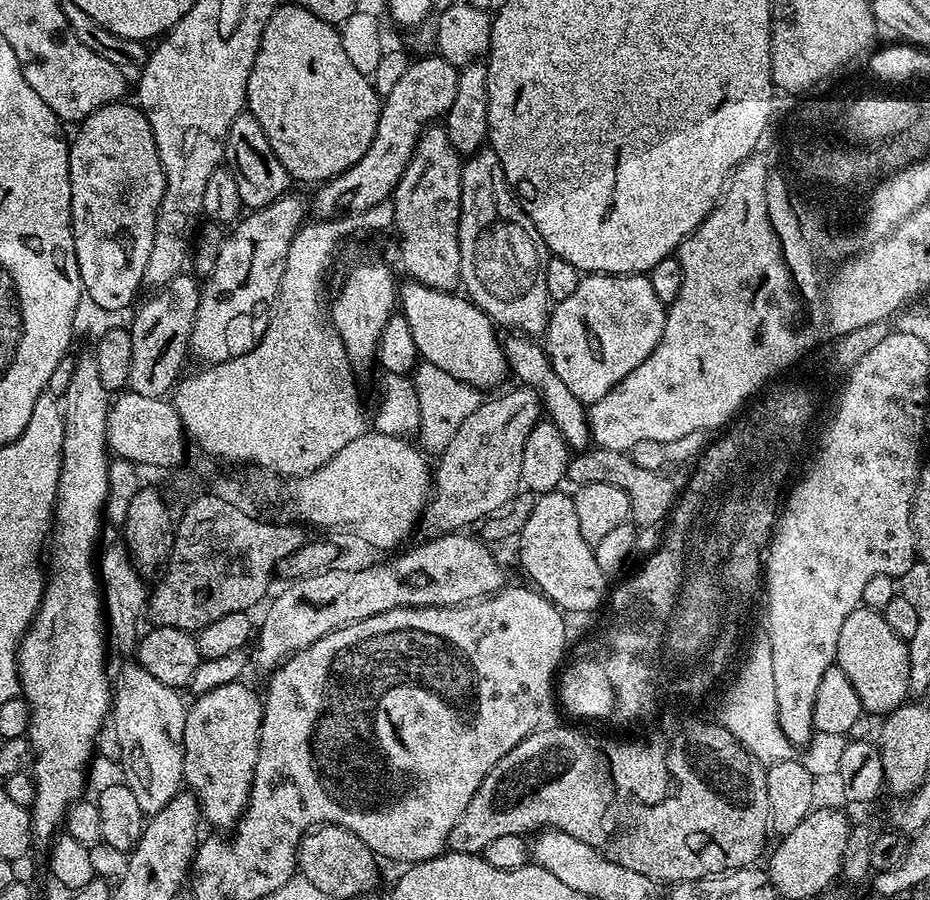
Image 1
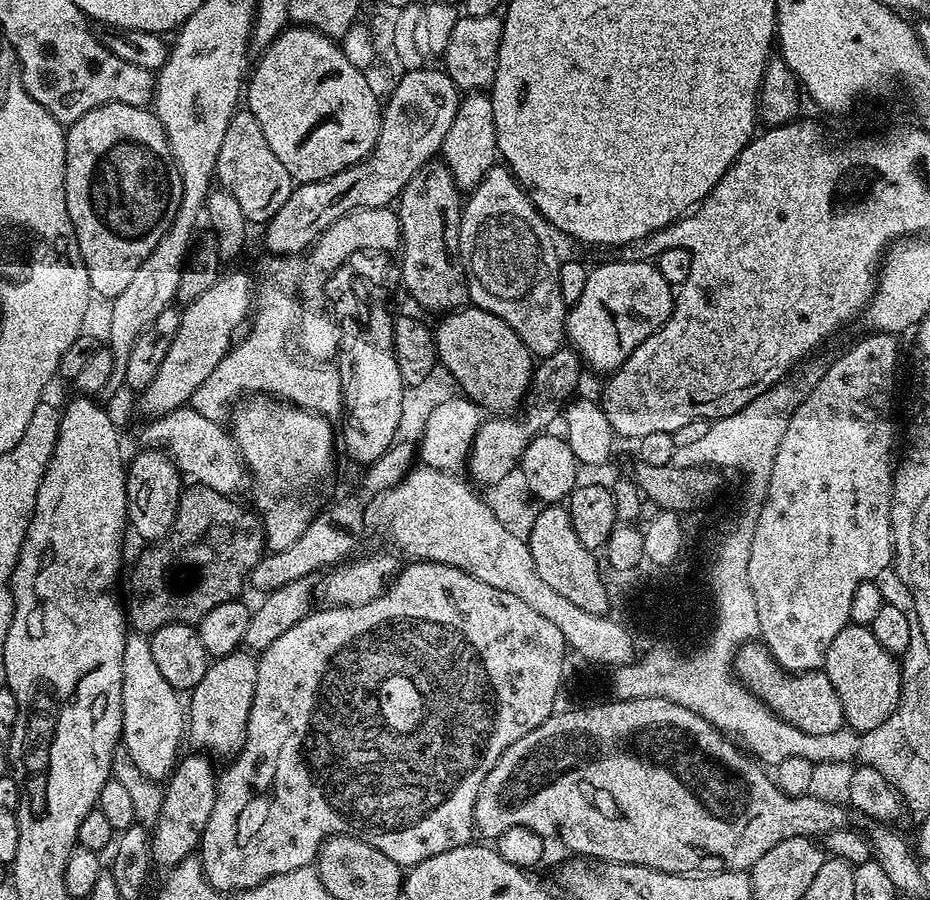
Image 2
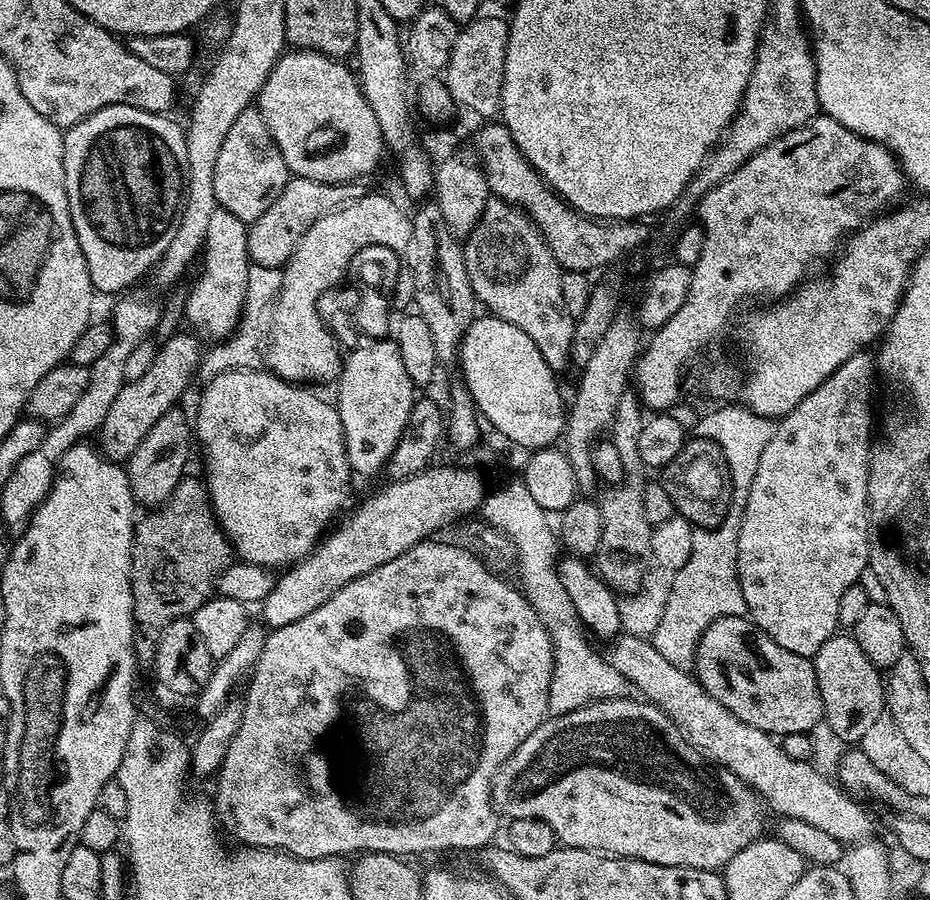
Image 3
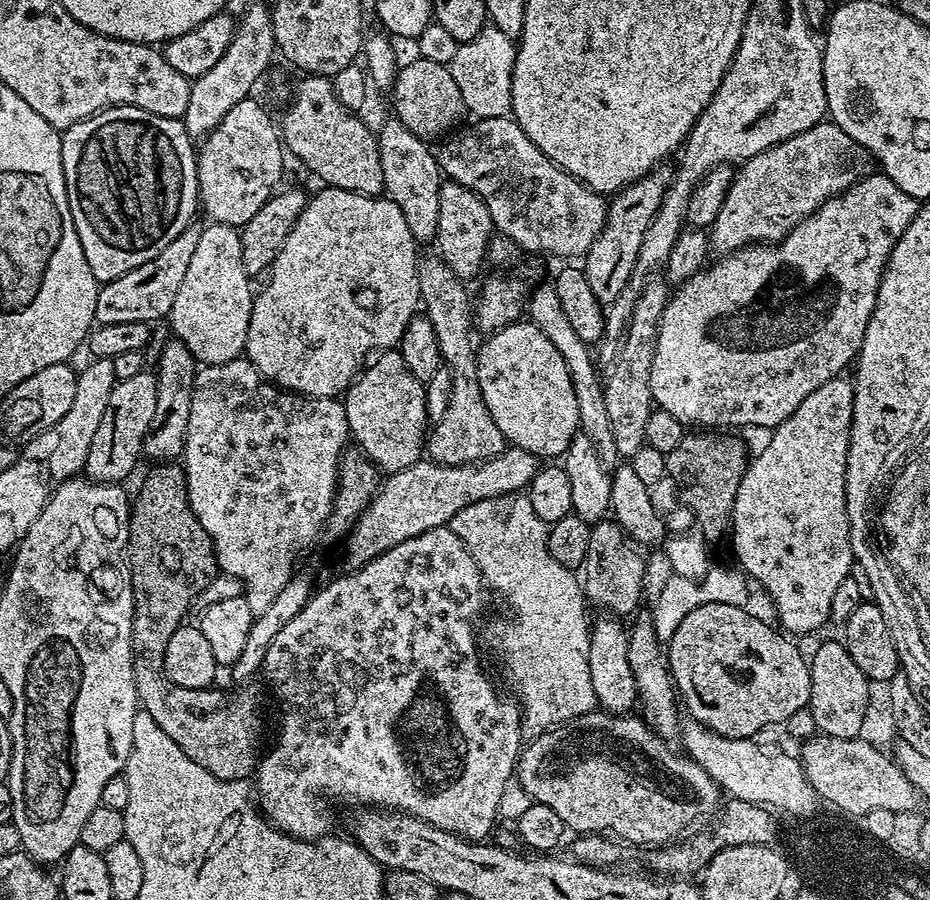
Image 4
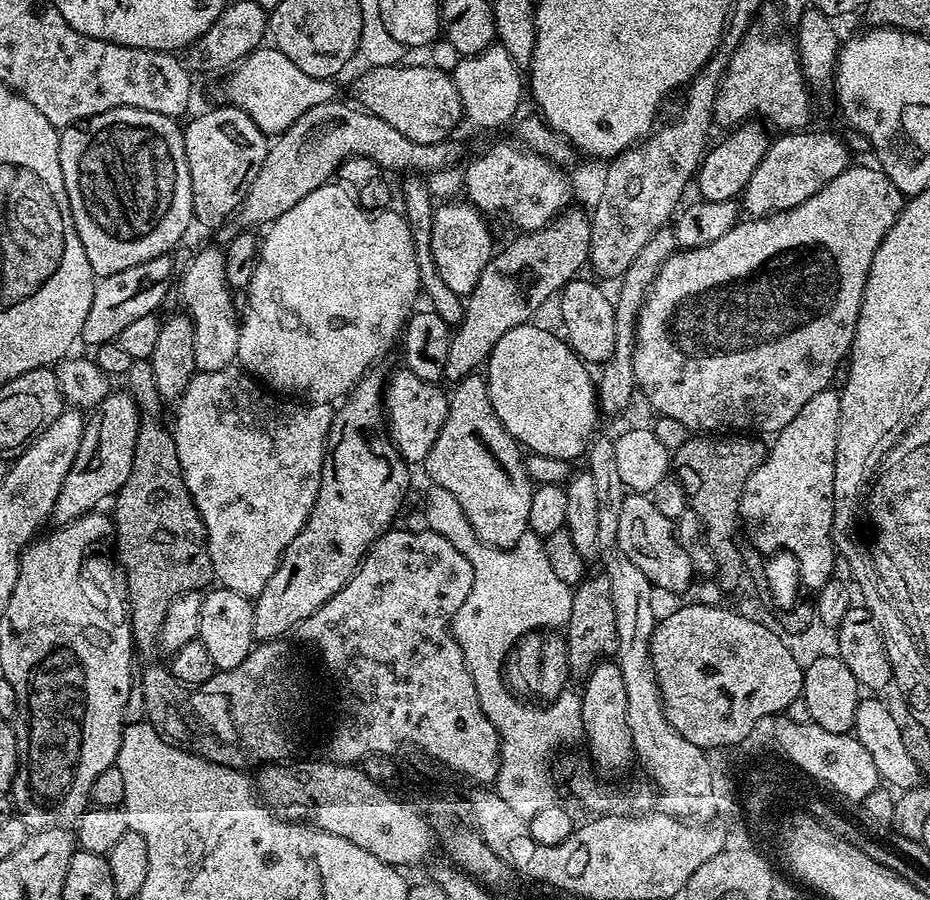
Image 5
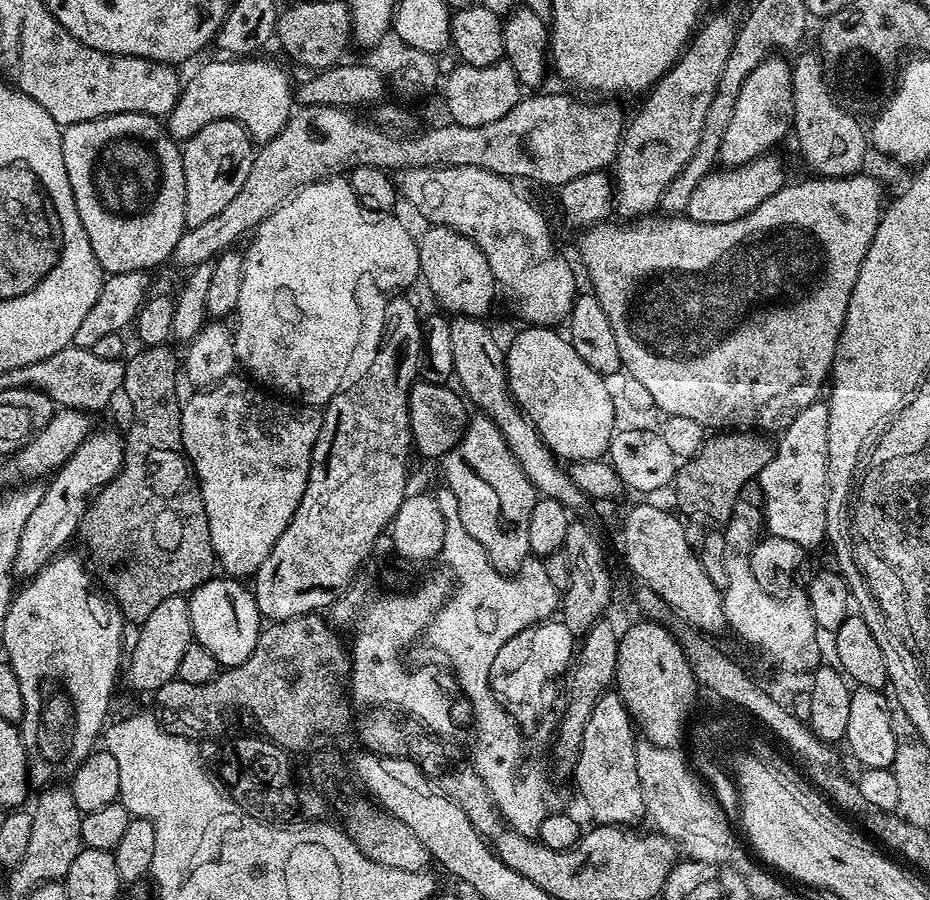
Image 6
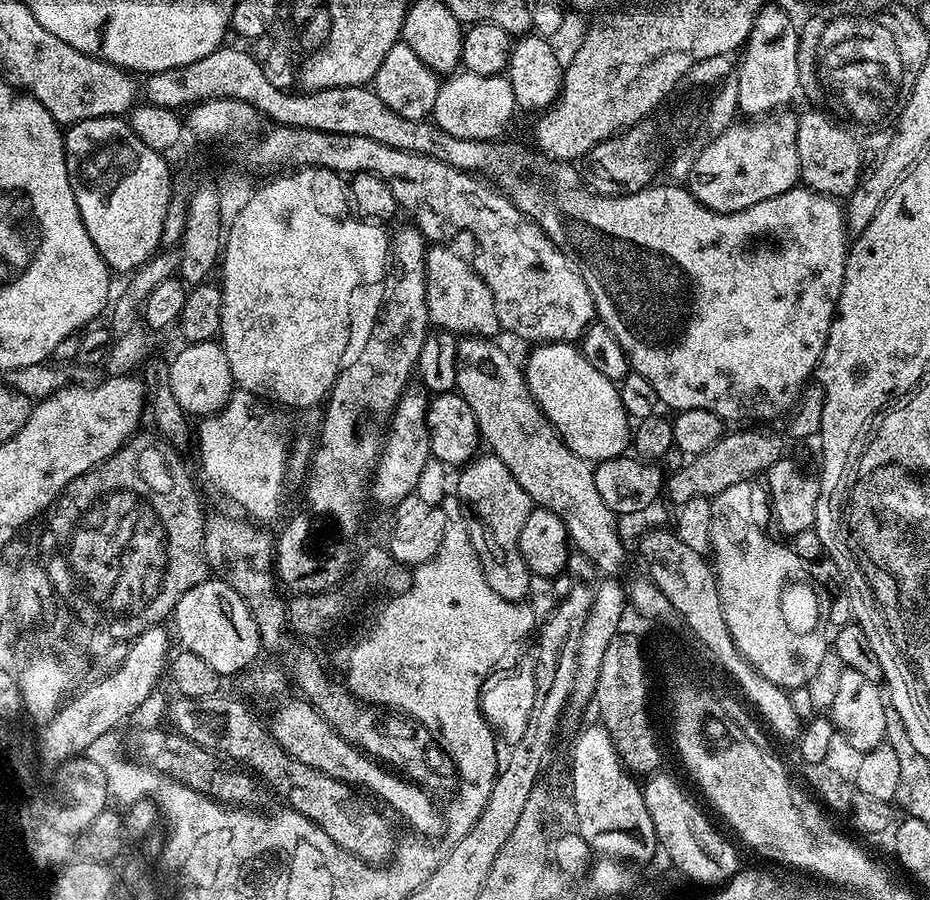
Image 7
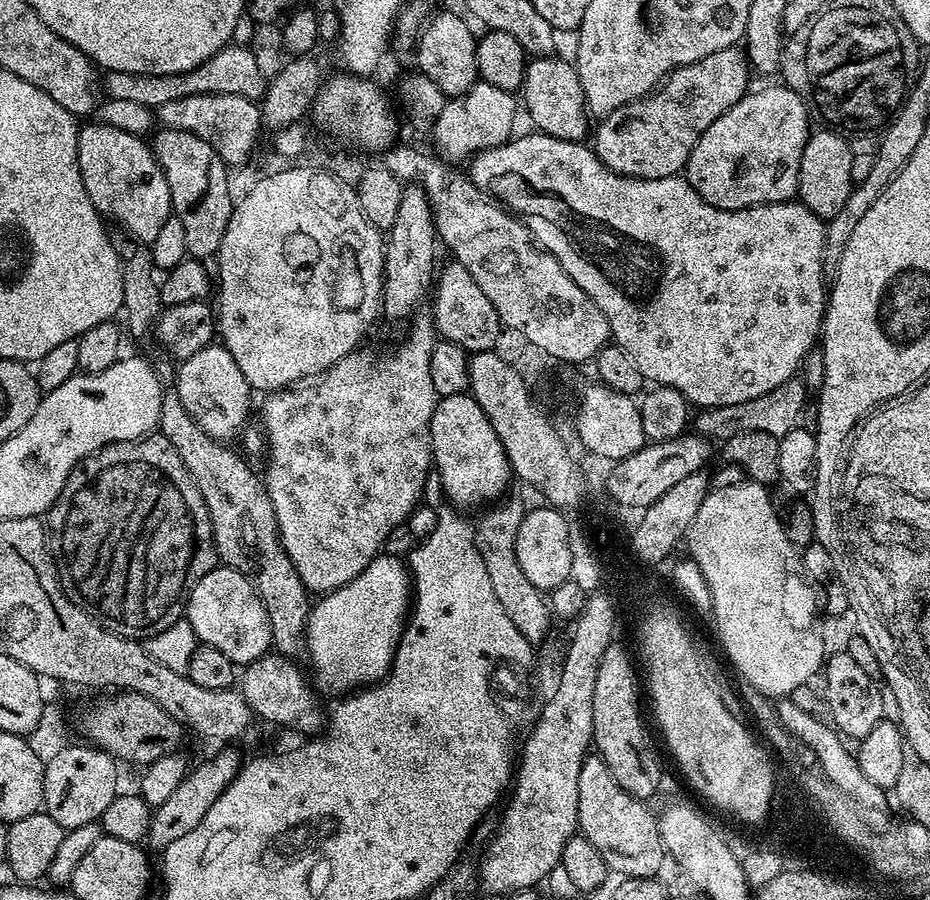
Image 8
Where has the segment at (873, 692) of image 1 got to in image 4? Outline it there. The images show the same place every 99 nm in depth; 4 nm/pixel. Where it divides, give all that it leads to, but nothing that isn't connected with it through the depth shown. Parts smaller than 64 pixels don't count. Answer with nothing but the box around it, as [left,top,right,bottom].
[807,639,870,739]

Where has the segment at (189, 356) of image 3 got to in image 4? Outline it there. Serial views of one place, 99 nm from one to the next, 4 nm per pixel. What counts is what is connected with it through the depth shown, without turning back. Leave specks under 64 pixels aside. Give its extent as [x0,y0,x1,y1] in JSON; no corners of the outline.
[84,370,158,484]

